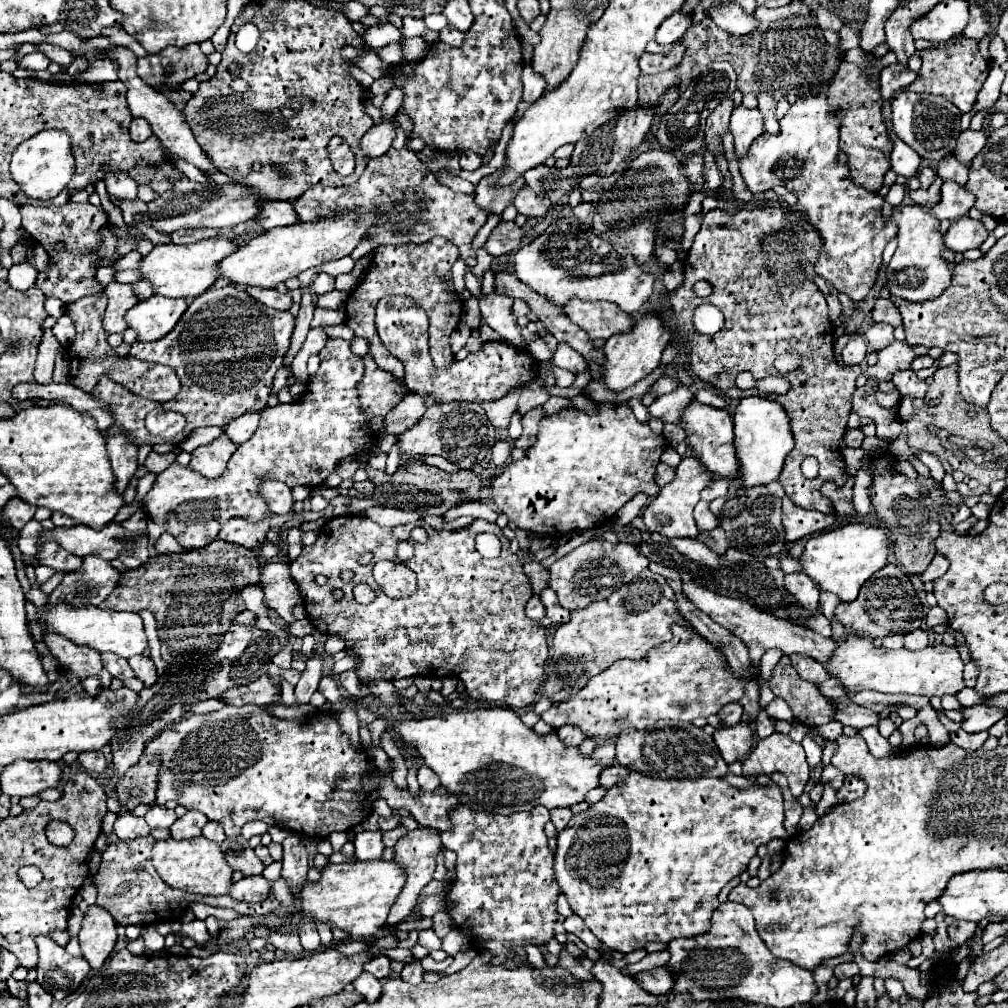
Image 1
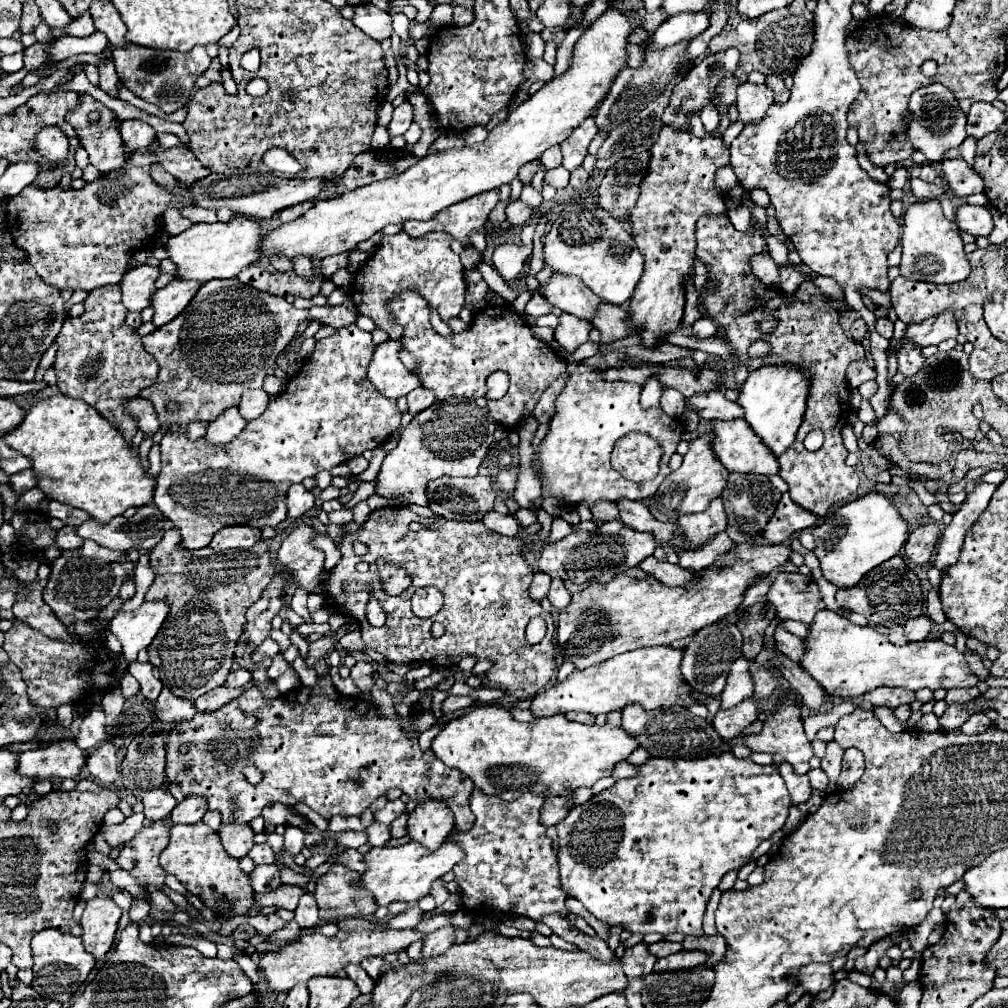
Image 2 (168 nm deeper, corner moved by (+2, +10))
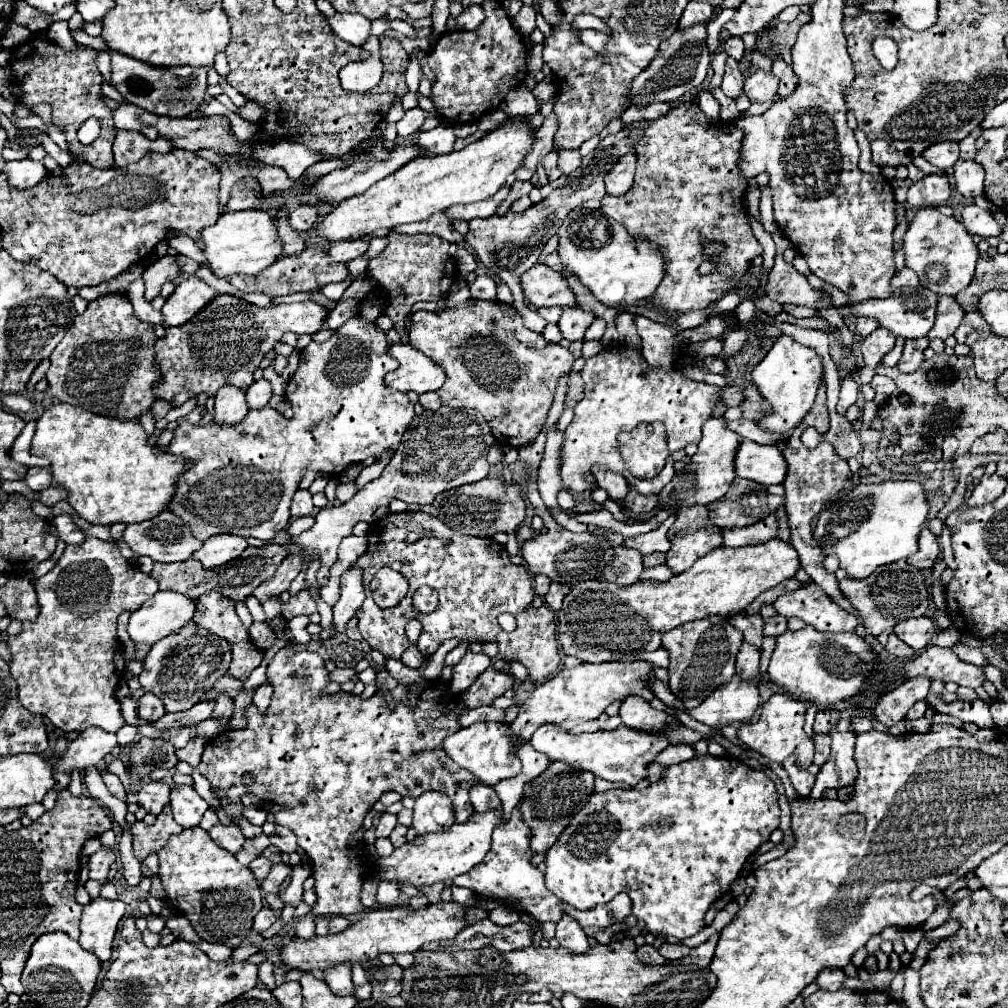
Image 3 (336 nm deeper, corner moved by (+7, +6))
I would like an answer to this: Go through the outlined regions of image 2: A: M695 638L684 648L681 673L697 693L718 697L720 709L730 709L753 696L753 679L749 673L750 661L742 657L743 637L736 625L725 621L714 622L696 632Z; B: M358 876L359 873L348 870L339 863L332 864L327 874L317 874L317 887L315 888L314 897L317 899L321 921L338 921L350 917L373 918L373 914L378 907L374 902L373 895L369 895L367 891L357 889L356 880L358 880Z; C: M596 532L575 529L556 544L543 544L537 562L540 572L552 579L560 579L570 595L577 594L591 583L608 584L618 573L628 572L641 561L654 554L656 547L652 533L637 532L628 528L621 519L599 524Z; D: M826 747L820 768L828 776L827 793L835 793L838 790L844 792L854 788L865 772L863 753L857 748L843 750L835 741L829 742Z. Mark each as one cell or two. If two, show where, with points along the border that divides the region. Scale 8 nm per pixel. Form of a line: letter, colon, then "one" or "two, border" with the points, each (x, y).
A: two, border (741, 657), (739, 656), (732, 663), (718, 696)
B: one
C: one
D: two, border (844, 750), (840, 772), (835, 783), (839, 789)

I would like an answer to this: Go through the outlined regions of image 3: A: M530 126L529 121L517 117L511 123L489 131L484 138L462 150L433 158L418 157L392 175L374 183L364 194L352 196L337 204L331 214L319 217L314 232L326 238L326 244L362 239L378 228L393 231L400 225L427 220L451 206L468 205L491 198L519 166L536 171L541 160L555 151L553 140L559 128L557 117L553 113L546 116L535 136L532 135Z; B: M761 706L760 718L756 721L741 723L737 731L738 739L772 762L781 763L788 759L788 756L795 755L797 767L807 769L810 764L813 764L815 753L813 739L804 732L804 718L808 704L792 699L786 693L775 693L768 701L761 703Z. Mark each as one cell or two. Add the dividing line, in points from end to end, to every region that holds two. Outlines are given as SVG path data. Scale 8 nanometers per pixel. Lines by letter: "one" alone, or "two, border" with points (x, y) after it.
A: two, border (534, 136), (531, 148), (522, 160), (523, 165)
B: one

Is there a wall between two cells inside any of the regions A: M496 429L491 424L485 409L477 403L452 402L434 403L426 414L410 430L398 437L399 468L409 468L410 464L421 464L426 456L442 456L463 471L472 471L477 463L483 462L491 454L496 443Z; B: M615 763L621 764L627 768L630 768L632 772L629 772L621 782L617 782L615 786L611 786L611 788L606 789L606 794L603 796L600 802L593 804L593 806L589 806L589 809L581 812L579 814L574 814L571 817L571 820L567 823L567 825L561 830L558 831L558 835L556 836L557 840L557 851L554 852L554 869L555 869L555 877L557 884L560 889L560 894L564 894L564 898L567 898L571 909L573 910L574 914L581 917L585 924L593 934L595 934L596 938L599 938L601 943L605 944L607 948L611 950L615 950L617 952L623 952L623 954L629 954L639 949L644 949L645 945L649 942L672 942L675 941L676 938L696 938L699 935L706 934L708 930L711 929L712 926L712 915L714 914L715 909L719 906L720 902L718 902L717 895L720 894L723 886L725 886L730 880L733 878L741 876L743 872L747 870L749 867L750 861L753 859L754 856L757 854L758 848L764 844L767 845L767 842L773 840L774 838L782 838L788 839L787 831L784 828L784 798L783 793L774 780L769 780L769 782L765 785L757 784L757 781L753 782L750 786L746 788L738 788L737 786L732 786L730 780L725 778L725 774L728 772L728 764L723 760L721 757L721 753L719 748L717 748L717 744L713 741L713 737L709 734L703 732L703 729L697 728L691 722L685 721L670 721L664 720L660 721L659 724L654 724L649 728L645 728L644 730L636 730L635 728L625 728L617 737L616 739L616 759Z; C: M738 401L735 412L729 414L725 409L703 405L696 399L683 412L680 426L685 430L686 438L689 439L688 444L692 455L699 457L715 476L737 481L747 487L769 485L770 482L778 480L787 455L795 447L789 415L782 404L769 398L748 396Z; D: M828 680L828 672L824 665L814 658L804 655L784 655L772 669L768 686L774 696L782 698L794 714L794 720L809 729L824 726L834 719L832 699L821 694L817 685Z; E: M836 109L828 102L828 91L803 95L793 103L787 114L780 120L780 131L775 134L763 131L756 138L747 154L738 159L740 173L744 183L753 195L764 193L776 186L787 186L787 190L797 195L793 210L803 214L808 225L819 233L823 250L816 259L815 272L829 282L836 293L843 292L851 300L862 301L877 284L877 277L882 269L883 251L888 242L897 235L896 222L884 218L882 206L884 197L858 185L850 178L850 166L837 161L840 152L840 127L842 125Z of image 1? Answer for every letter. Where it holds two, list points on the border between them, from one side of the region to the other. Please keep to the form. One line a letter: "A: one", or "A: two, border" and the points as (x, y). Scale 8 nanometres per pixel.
A: one
B: two, border (632, 771), (636, 770), (647, 775), (667, 779), (696, 779), (704, 776), (724, 777)
C: two, border (731, 414), (734, 434), (733, 442), (735, 454), (739, 462), (739, 477), (737, 480)
D: two, border (788, 655), (791, 665), (796, 672), (804, 679), (816, 685)
E: one

